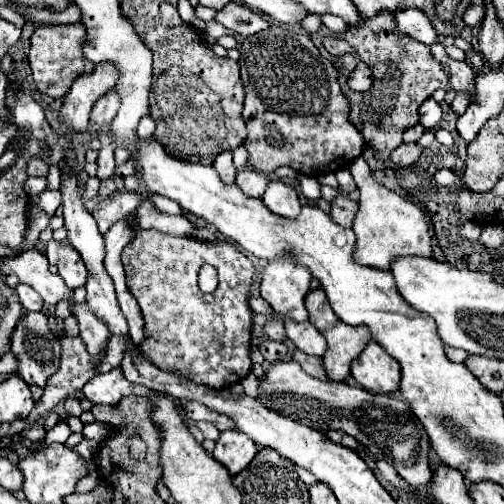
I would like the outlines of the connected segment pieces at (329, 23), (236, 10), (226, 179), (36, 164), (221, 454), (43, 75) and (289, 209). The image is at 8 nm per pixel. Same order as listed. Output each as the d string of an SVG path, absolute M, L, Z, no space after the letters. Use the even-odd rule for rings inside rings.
M325 14L325 16L321 16L321 22L323 22L329 30L333 30L335 34L343 34L343 32L347 30L347 24L345 24L341 18L337 18L337 16Z
M229 2L223 10L217 12L217 16L213 20L223 24L229 30L239 32L241 36L257 34L257 32L261 32L261 30L265 30L269 26L267 20L261 14L249 10L247 6L239 4L239 2Z
M231 152L219 154L219 156L215 158L215 162L213 162L213 168L217 170L217 174L219 174L219 178L221 178L223 184L233 184L233 182L235 182L237 170L235 170L235 166L233 166L233 162L231 162Z
M31 158L29 160L29 166L27 166L27 174L29 176L47 176L47 172L49 172L49 166L41 160L41 158Z
M225 430L215 442L213 458L221 462L231 472L231 476L235 476L245 466L249 466L249 462L257 452L259 452L257 444L247 434L239 430Z
M67 24L67 26L39 26L31 36L29 46L29 66L33 72L33 82L39 92L51 98L63 98L77 76L93 70L93 62L89 62L83 54L85 44L85 26Z
M273 180L269 184L269 188L263 194L263 202L273 214L283 218L297 218L301 212L299 194L295 192L295 188L291 188L281 180Z

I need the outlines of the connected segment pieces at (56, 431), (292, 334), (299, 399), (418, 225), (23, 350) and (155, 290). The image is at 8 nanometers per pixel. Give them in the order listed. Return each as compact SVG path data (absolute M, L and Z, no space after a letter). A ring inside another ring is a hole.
M59 420L51 430L45 432L47 442L61 442L63 444L69 436L71 436L71 428L69 428L69 424L65 420Z
M285 322L285 330L289 340L305 354L321 358L327 350L325 338L319 334L317 328L313 328L309 322Z
M277 362L273 364L265 376L261 378L263 382L263 390L265 396L259 396L259 402L265 402L271 410L277 410L279 414L285 414L305 426L313 426L313 428L321 428L321 430L345 430L349 436L357 438L357 442L361 442L375 458L383 458L387 462L391 462L391 466L395 466L395 470L401 474L401 478L405 478L413 488L417 486L427 486L431 482L431 460L429 460L429 436L425 434L425 428L421 426L421 422L417 422L417 418L413 418L413 412L409 410L409 406L393 396L385 396L385 394L371 394L359 386L347 386L343 382L337 382L337 386L329 386L327 382L321 382L309 374L303 372L303 368L295 362Z
M363 156L353 160L349 170L359 190L359 210L353 220L353 232L357 236L357 246L353 252L355 260L365 266L389 270L389 262L395 258L395 254L417 254L425 258L433 256L429 226L425 222L423 210L417 204L399 196L397 192L387 190L383 184L375 182L371 168L367 166Z
M25 312L25 316L19 320L13 332L11 340L11 352L17 358L17 374L27 382L35 386L45 386L47 378L57 372L59 356L61 356L61 344L59 338L49 328L49 318L43 312Z
M139 230L135 238L123 248L123 266L127 274L127 288L137 298L143 318L145 318L145 336L147 340L141 346L141 352L157 362L163 370L177 370L193 382L203 382L215 390L229 388L241 382L251 372L249 342L251 342L251 308L247 302L249 288L253 282L255 266L253 262L231 242L219 240L209 246L207 242L197 242L189 236L167 236L159 230ZM201 264L211 264L219 274L219 286L213 294L203 294L197 286L197 272Z

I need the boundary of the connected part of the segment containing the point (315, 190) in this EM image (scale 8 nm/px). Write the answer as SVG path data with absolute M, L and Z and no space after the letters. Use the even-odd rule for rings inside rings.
M299 176L299 182L301 182L301 190L307 198L321 198L321 192L319 192L319 182L313 178L313 176Z

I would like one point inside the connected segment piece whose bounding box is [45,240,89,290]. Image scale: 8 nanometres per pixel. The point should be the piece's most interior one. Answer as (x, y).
(71, 269)

